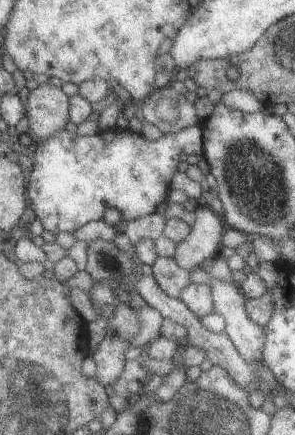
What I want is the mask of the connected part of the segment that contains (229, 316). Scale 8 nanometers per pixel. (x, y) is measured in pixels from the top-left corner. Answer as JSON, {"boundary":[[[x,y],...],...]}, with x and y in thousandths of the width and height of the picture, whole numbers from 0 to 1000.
{"boundary":[[[725,644],[712,653],[719,720],[739,722],[763,743],[753,766],[783,784],[790,800],[834,832],[888,839],[881,805],[892,756],[851,740],[827,715],[834,687],[793,651]]]}

